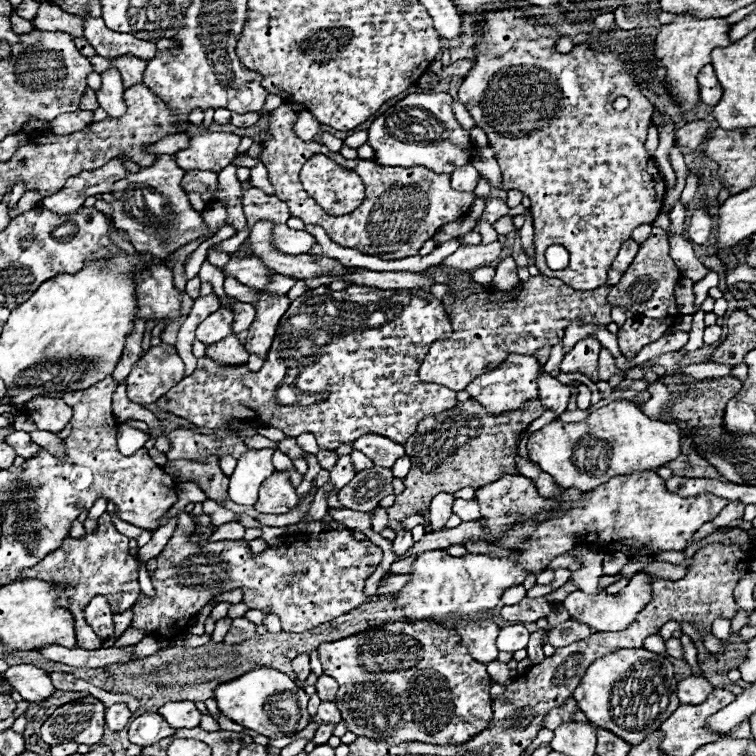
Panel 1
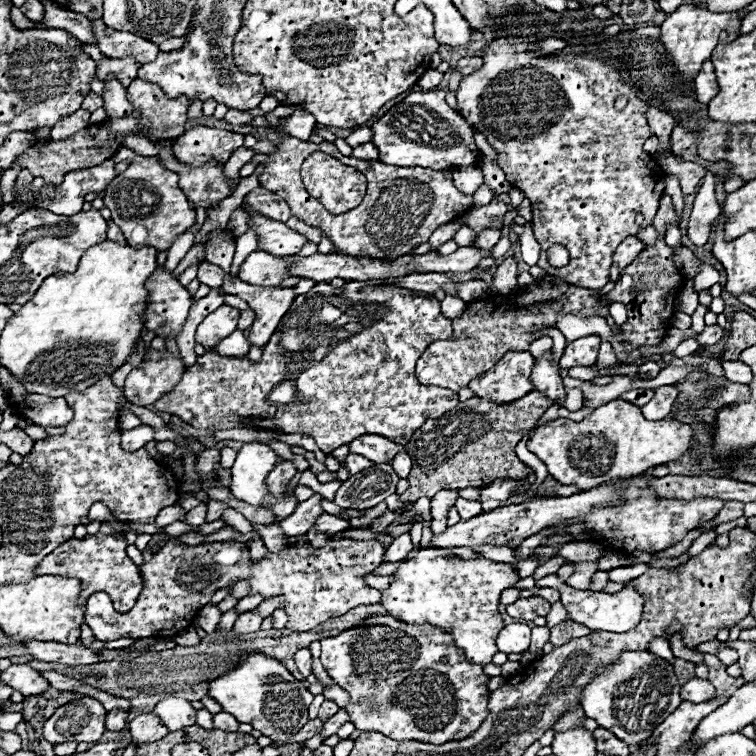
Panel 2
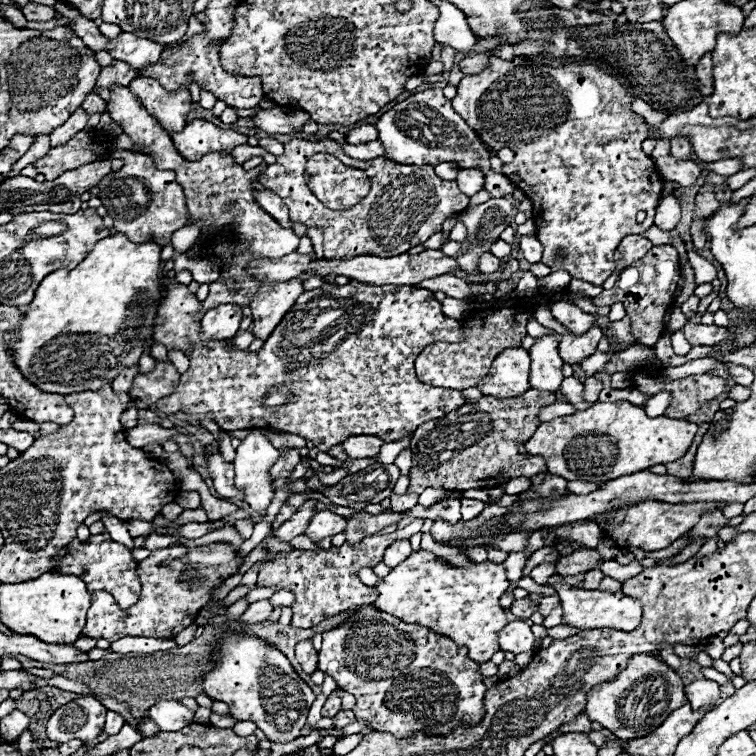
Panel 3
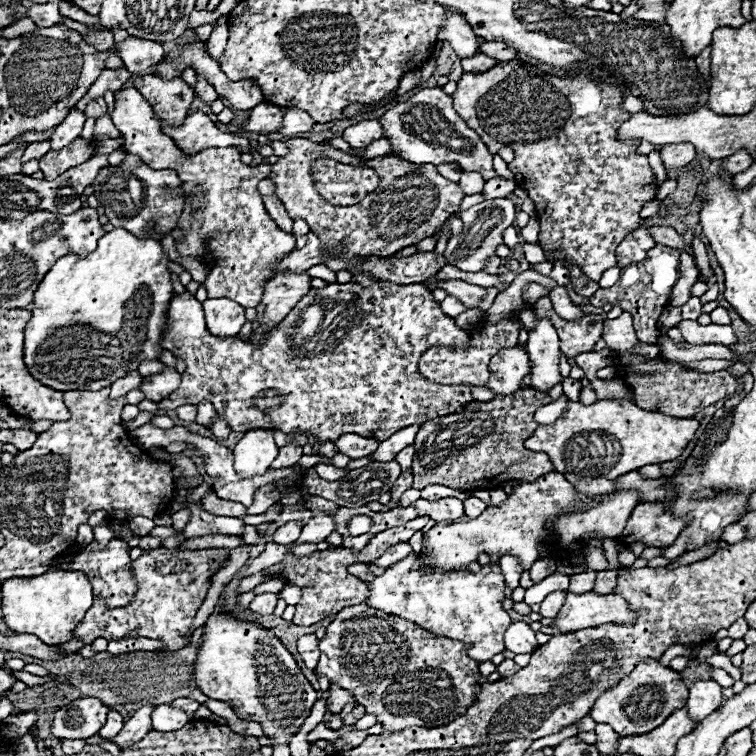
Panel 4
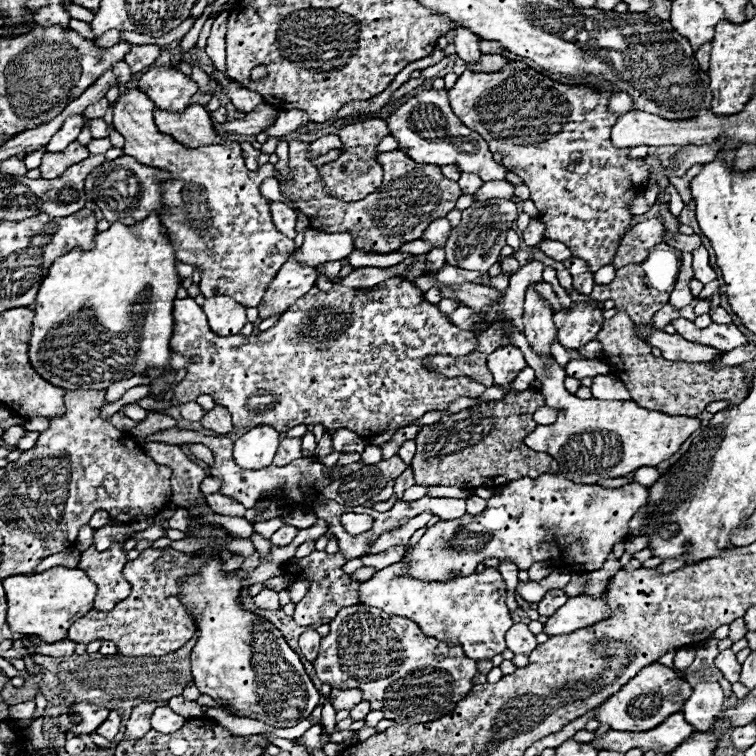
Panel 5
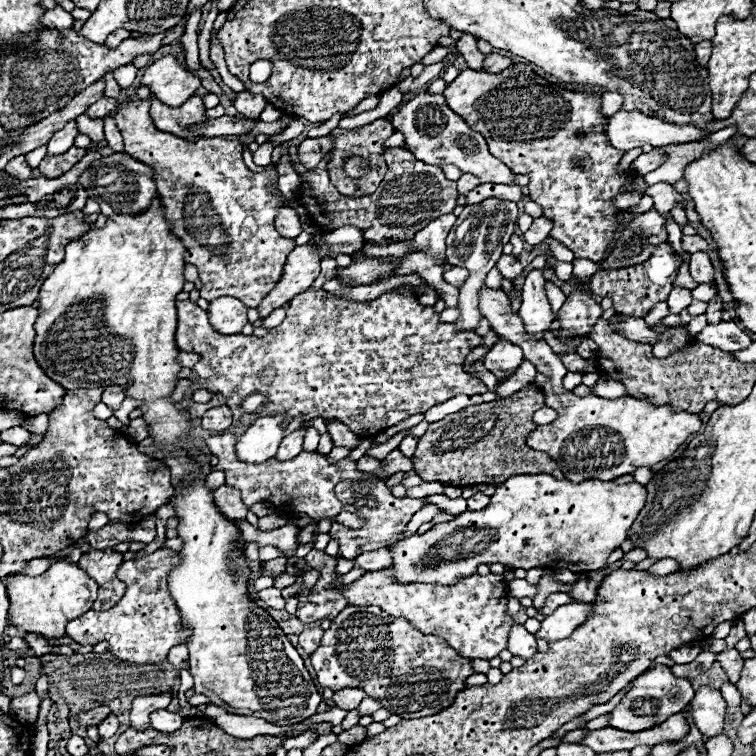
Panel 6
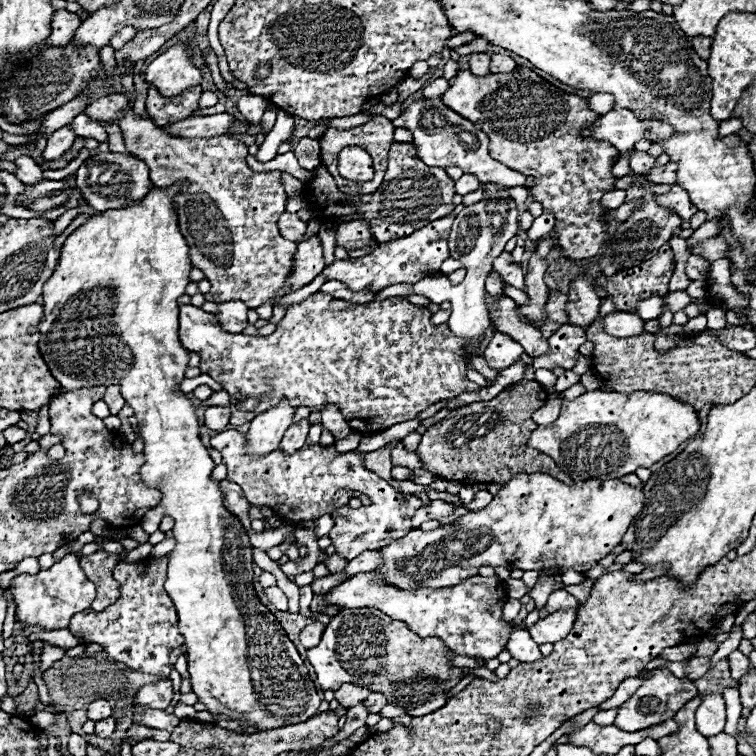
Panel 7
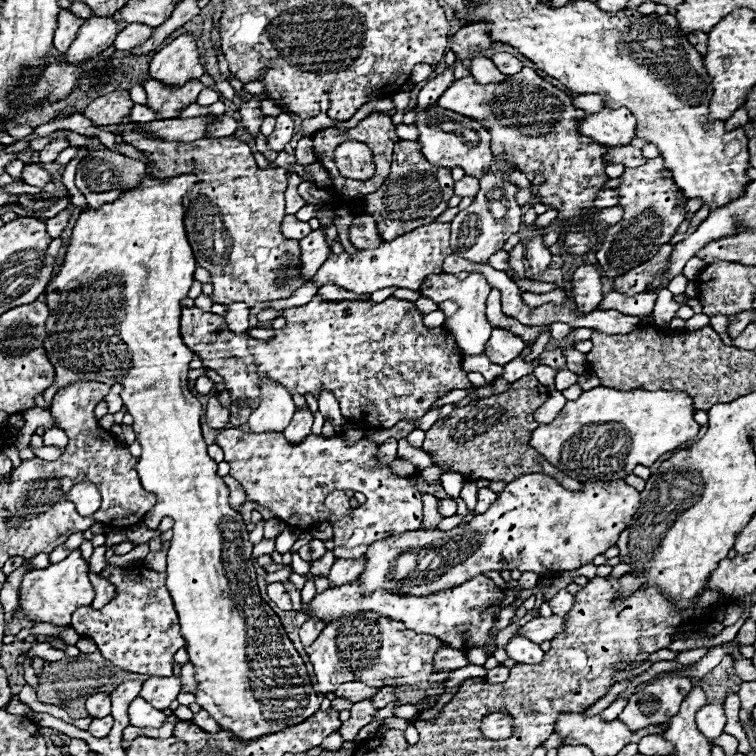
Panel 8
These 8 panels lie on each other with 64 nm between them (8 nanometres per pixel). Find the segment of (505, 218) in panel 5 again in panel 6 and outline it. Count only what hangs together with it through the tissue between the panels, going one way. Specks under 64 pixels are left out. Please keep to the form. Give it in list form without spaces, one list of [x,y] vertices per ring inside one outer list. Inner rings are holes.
[[[488,198],[480,204],[466,206],[458,216],[454,228],[450,230],[446,262],[454,262],[456,266],[470,270],[468,280],[458,288],[458,306],[456,306],[458,320],[454,322],[458,332],[476,332],[482,320],[482,312],[478,308],[478,292],[484,286],[486,274],[494,268],[496,260],[502,256],[502,246],[510,242],[510,236],[516,230],[516,220],[518,220],[518,208],[514,202]]]

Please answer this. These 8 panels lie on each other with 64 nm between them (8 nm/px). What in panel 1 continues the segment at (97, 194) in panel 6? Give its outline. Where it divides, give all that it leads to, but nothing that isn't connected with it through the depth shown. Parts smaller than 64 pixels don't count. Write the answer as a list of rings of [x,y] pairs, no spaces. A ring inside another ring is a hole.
[[[162,154],[160,160],[154,160],[152,166],[140,168],[138,172],[128,172],[126,178],[114,182],[114,188],[110,192],[114,196],[114,200],[110,202],[112,222],[114,222],[116,228],[126,232],[126,236],[130,238],[136,252],[150,252],[152,258],[162,258],[164,260],[176,248],[180,248],[180,246],[208,234],[202,216],[192,208],[192,204],[188,202],[186,192],[180,188],[182,176],[184,176],[184,170],[178,168],[174,156],[172,154]]]

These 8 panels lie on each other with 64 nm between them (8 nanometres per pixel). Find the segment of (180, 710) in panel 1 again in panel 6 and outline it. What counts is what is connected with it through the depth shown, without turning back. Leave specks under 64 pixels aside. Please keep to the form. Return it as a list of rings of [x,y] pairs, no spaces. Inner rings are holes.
[[[156,710],[150,714],[150,726],[158,732],[174,732],[176,728],[180,728],[180,724],[184,722],[182,716],[174,714],[174,712],[168,712],[168,710]]]

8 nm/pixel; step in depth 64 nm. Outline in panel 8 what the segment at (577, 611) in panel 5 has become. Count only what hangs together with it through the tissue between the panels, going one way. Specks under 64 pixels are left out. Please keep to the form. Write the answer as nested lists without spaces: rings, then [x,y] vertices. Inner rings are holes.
[[[554,614],[550,618],[538,616],[538,618],[526,622],[524,626],[520,626],[514,634],[516,636],[528,636],[528,640],[542,644],[544,640],[552,640],[552,638],[556,638],[558,632],[562,632],[564,620],[566,618],[560,618],[560,616],[554,616]]]

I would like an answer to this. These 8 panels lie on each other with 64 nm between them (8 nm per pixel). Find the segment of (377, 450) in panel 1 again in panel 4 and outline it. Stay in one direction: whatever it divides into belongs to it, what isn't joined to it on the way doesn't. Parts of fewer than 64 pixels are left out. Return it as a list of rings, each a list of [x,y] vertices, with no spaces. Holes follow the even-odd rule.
[[[344,434],[334,444],[336,444],[338,452],[342,452],[350,458],[362,458],[362,456],[366,456],[366,454],[370,454],[378,448],[378,440],[362,438],[362,436],[356,436],[356,434]]]

